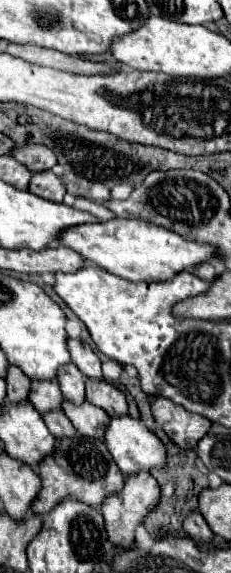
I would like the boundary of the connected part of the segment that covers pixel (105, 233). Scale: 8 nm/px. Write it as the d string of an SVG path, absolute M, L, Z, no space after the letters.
M119 217L105 223L83 223L79 227L67 227L67 231L59 235L59 245L77 251L87 263L93 263L129 281L167 281L179 271L215 259L215 249L209 245L187 241L175 231L147 221Z

